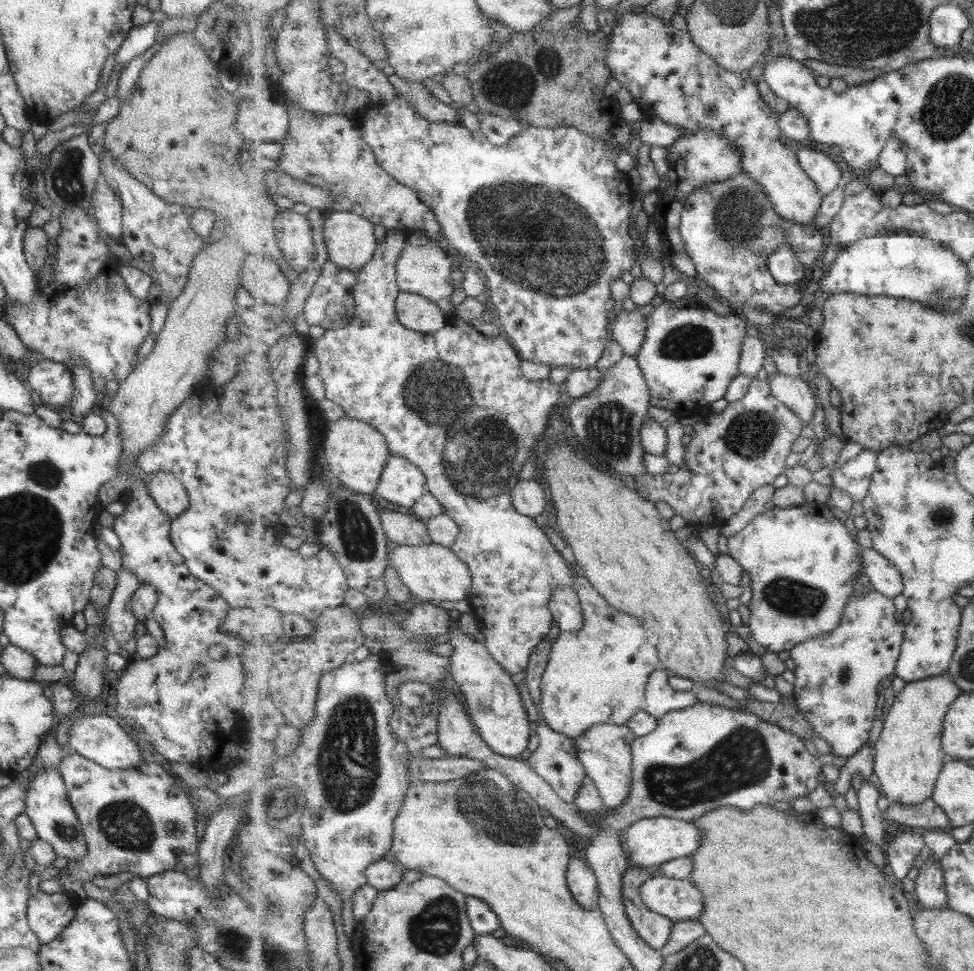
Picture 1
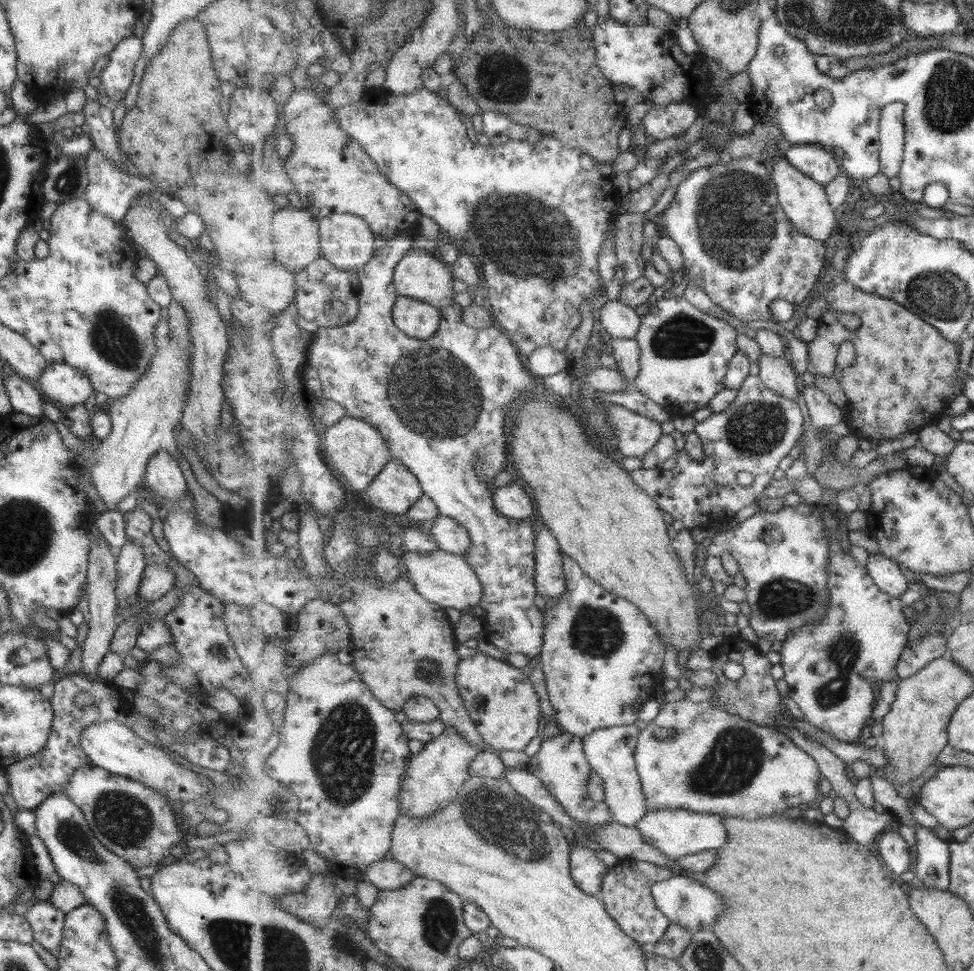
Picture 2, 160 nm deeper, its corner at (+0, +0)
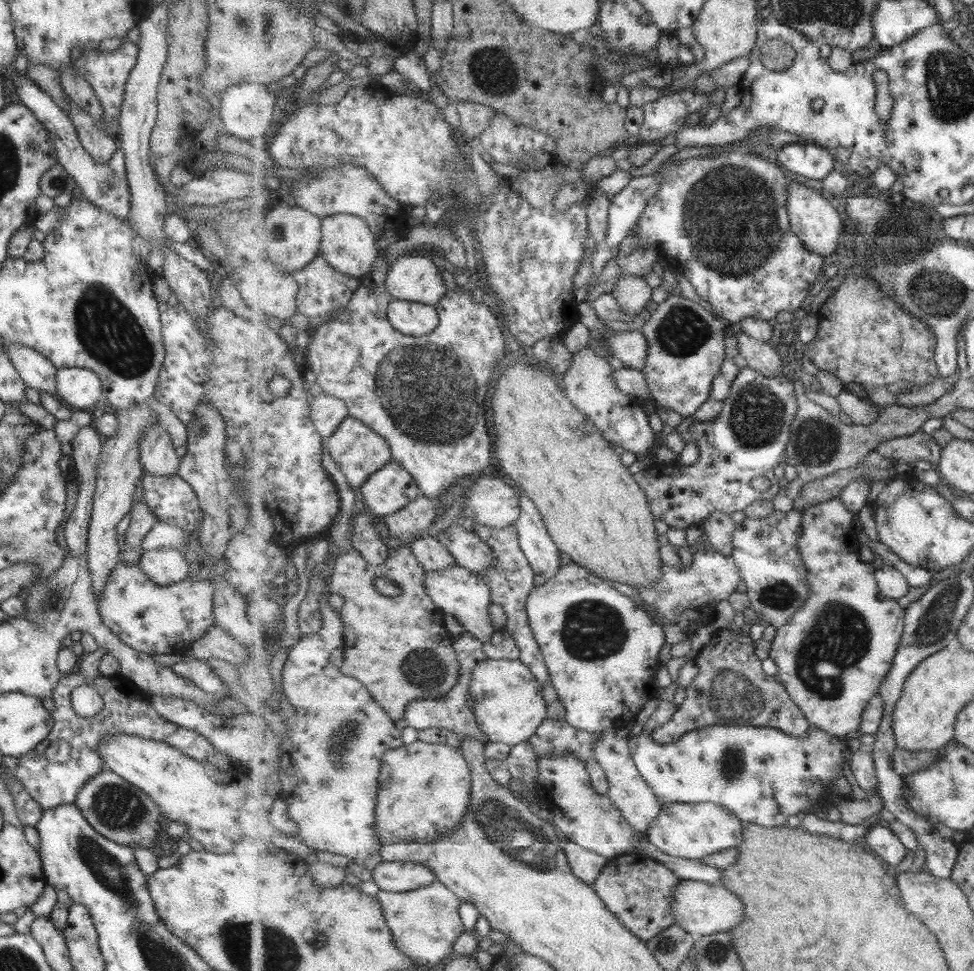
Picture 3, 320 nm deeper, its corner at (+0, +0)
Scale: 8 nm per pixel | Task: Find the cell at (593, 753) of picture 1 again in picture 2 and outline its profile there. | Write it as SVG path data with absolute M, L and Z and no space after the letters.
M633 723L599 729L583 738L584 750L592 770L602 776L606 790L605 804L609 806L613 820L631 827L637 827L648 814L647 799L636 766L636 746L640 734L639 727Z

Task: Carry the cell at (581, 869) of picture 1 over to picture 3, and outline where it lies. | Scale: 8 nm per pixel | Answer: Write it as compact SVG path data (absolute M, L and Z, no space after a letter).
M567 841L566 853L568 862L571 864L571 871L591 887L610 862L602 854L587 850L573 841Z

